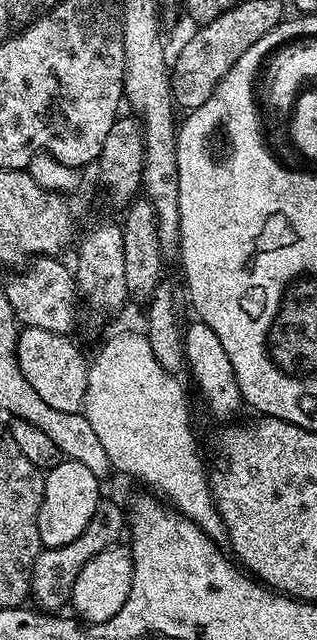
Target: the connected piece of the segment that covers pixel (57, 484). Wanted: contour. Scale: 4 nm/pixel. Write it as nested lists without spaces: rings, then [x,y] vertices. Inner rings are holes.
[[[60,459],[55,466],[46,470],[44,477],[47,478],[43,481],[43,493],[41,489],[35,515],[37,535],[41,535],[43,549],[65,547],[65,543],[73,543],[73,539],[85,531],[89,519],[93,519],[93,511],[97,511],[97,503],[101,500],[101,478],[93,475],[89,467],[66,459]]]

